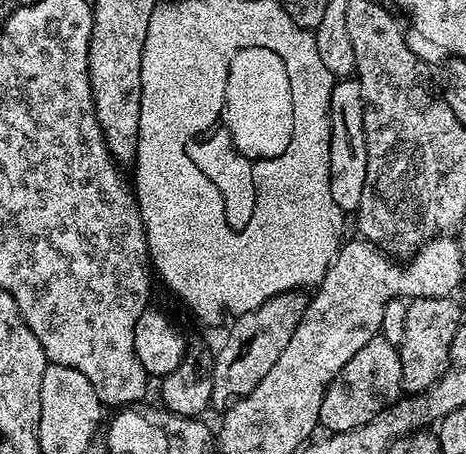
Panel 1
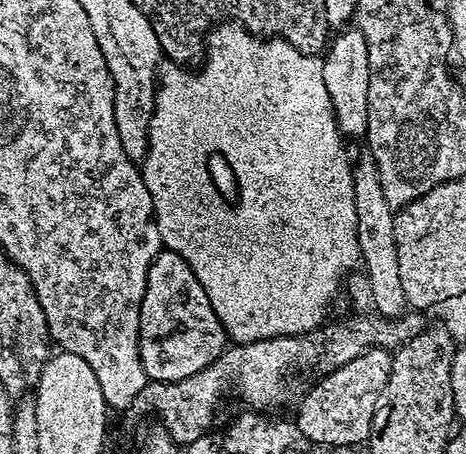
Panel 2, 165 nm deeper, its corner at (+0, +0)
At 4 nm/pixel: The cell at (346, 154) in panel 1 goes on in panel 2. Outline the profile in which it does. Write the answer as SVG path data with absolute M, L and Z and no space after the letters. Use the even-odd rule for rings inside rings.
M348 26L327 45L324 61L326 92L331 112L336 116L340 135L363 137L368 130L368 91L370 90L370 54L366 38L355 26Z

